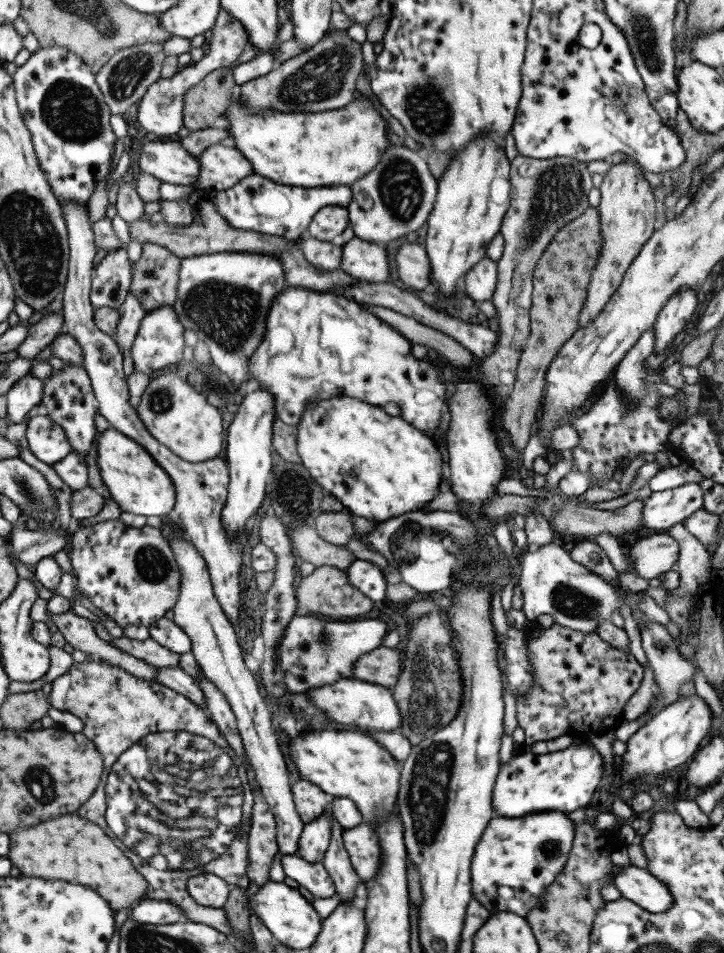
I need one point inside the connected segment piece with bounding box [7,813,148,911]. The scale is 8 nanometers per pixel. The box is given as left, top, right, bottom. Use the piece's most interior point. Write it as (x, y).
(68, 847)

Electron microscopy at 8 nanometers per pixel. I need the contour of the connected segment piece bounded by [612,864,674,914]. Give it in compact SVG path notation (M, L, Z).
M632 864L622 868L619 873L614 872L612 883L622 897L632 900L654 914L664 912L674 902L674 895L666 883L648 872L648 869L638 868Z

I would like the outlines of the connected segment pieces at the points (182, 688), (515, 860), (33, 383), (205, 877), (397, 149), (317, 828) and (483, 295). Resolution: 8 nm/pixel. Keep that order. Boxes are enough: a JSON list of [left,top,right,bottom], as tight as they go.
[[156,666,207,711],[471,812,575,918],[7,374,44,424],[186,872,231,909],[347,144,438,244],[298,813,332,862],[464,257,497,304]]

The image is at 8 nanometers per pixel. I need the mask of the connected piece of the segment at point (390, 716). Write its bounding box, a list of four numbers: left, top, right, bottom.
[304,677,402,731]

